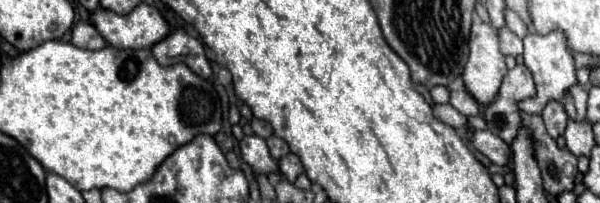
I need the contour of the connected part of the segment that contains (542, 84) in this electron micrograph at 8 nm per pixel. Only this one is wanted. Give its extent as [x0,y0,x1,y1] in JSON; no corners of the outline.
[520,30,578,114]

